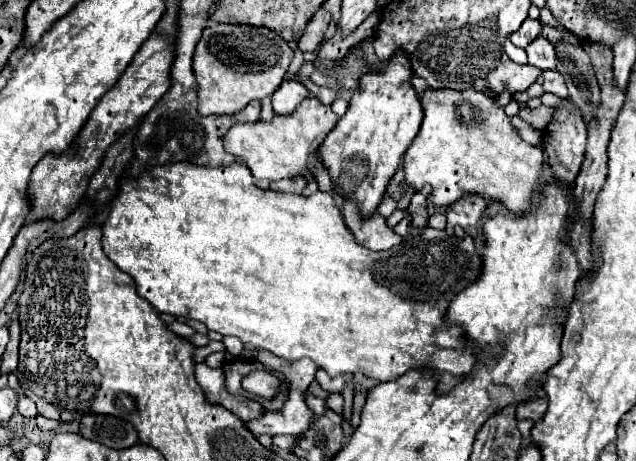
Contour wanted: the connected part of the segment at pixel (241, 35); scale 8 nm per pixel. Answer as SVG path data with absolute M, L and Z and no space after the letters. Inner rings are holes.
M210 22L202 30L192 58L192 70L198 82L198 112L202 116L234 114L252 100L272 96L284 80L292 56L294 52L288 42L268 28Z

